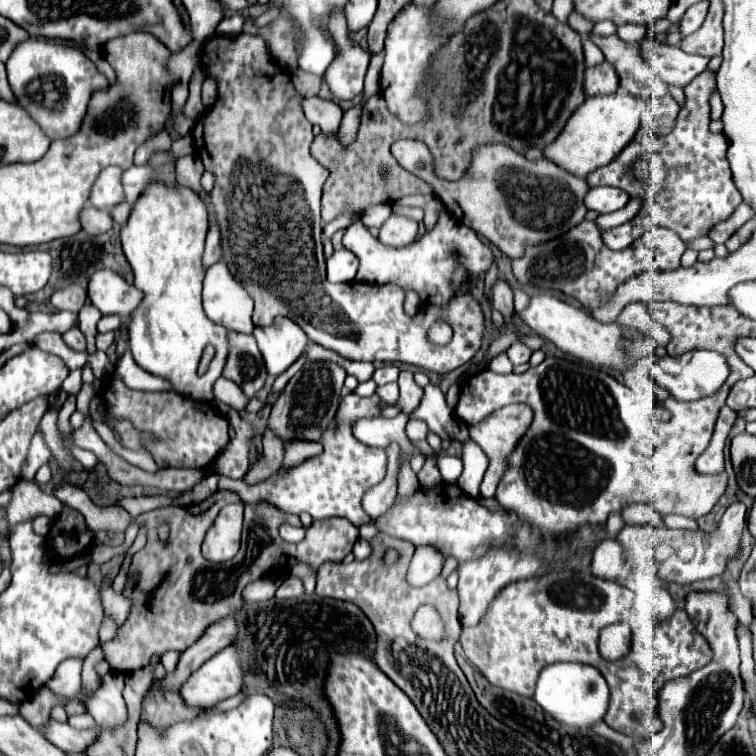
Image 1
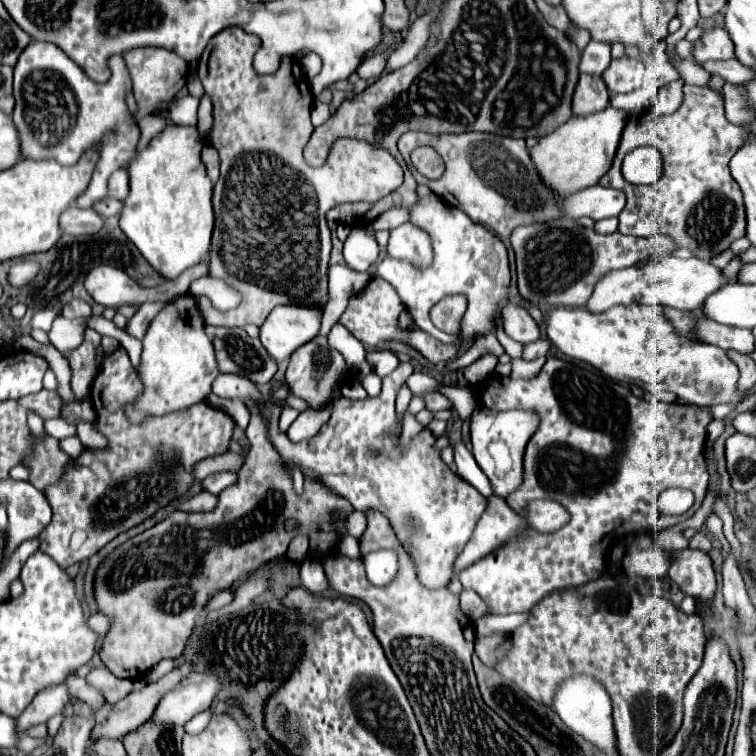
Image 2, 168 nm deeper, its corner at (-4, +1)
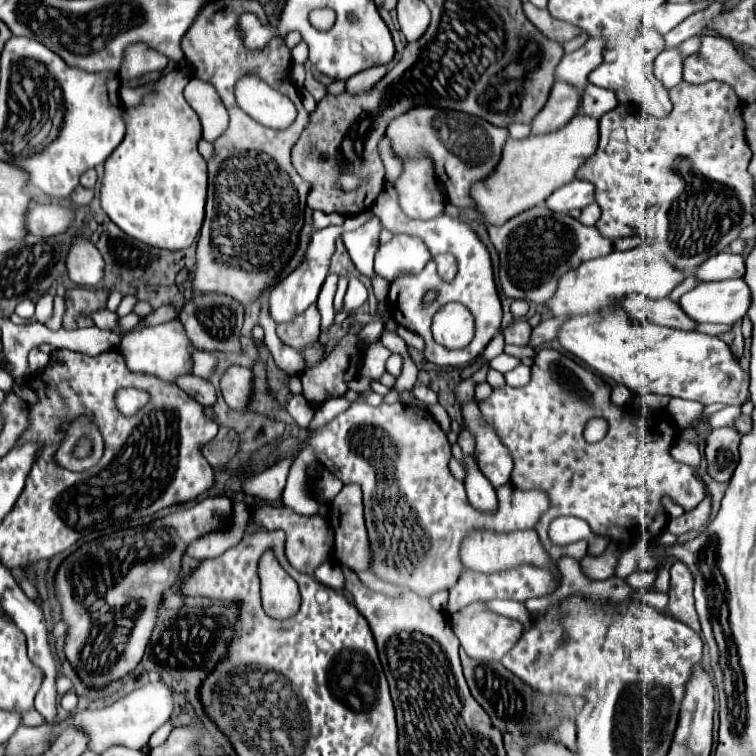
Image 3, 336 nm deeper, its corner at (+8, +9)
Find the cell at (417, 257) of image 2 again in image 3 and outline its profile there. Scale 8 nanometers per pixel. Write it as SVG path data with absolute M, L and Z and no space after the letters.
M394 234L390 242L378 246L374 270L392 282L402 274L418 274L430 260L426 244L410 234Z

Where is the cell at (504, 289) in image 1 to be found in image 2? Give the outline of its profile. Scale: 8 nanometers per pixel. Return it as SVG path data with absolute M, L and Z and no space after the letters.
M508 304L502 310L502 326L504 326L504 332L520 344L530 344L540 338L538 324L532 320L532 316L522 306Z

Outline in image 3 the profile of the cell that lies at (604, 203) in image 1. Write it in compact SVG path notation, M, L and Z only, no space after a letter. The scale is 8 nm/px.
M574 180L572 184L566 184L558 190L554 190L548 200L546 206L552 208L554 212L570 212L574 208L582 210L588 204L592 204L596 200L596 188L590 182L584 180Z

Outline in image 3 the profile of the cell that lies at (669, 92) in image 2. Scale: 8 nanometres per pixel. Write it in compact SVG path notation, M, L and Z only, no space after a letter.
M676 48L664 50L654 62L654 76L664 84L666 90L682 82L682 56Z

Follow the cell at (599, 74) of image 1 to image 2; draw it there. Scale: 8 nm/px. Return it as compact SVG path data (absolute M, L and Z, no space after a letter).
M580 74L580 80L576 84L574 96L572 96L572 116L586 116L592 112L600 112L600 108L608 106L608 88L602 78Z

